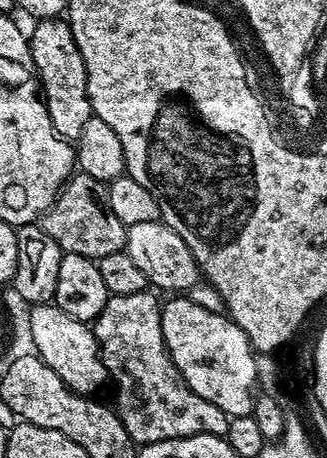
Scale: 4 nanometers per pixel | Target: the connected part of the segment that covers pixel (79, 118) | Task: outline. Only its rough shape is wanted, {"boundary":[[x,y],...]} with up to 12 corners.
{"boundary":[[66,19],[29,32],[53,130],[79,139],[92,116],[87,71]]}

